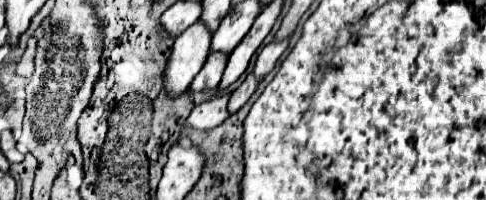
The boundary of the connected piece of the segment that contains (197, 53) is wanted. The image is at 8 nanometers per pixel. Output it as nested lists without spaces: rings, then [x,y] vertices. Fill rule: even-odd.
[[[195,22],[179,38],[175,38],[163,72],[163,88],[167,96],[181,96],[187,92],[189,84],[199,74],[209,56],[209,42],[211,32],[203,22]]]

